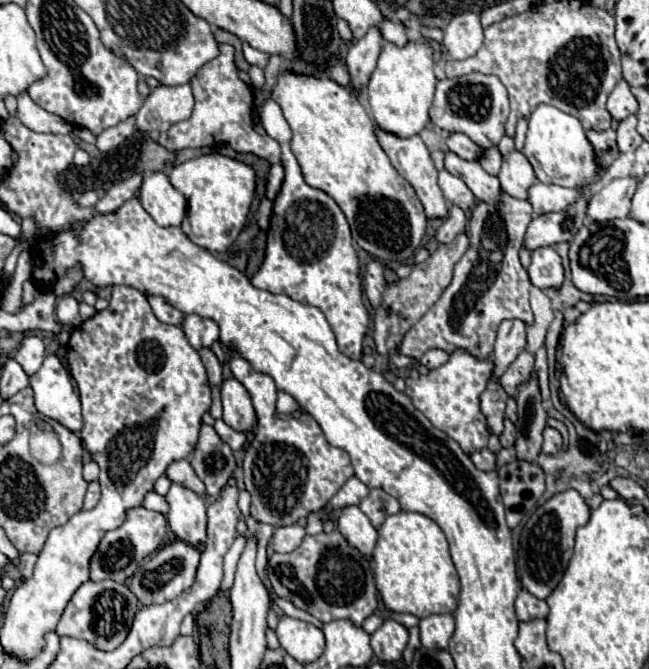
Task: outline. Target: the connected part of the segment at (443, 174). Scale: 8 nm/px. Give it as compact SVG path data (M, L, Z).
M447 170L439 172L439 188L443 190L443 196L449 204L459 206L461 210L471 210L473 204L477 202L473 192L465 186L465 182L453 174L449 174Z

